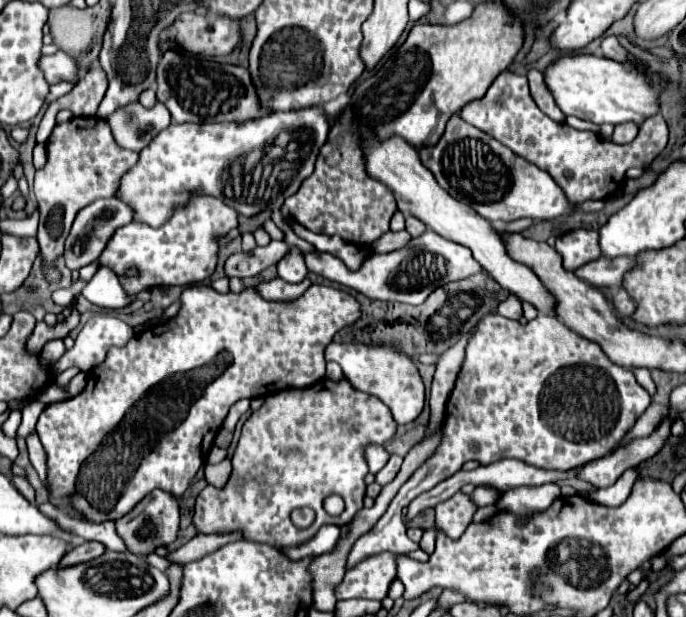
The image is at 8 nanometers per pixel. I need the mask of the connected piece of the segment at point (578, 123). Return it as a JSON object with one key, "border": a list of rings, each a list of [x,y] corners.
{"border":[[[566,117],[566,123],[568,123],[570,127],[574,127],[574,129],[580,129],[580,131],[594,131],[594,133],[600,131],[598,125],[594,125],[594,123],[586,123],[586,121],[576,119],[576,117]]]}

